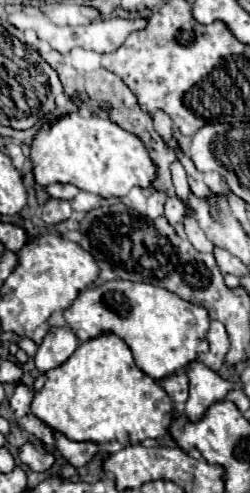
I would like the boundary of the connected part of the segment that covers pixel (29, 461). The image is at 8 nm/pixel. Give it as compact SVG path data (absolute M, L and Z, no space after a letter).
M25 443L21 447L19 457L27 467L31 467L33 471L41 471L41 473L49 471L53 467L53 463L55 463L55 457L53 457L51 451L47 451L45 447L37 447L33 443Z

